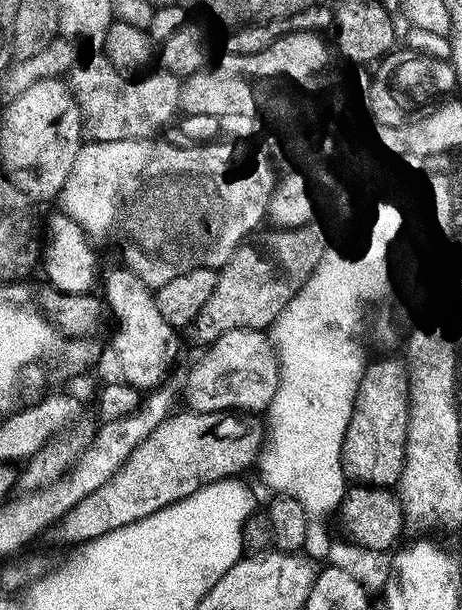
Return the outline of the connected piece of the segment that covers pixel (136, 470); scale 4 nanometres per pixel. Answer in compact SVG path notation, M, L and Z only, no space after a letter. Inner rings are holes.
M177 411L169 414L146 439L126 458L126 462L112 475L108 482L102 484L93 493L87 494L55 525L56 536L64 544L79 546L87 540L98 538L110 530L118 530L130 522L138 522L216 480L239 477L248 467L258 460L262 443L262 424L259 419L245 418L231 412L194 412Z

